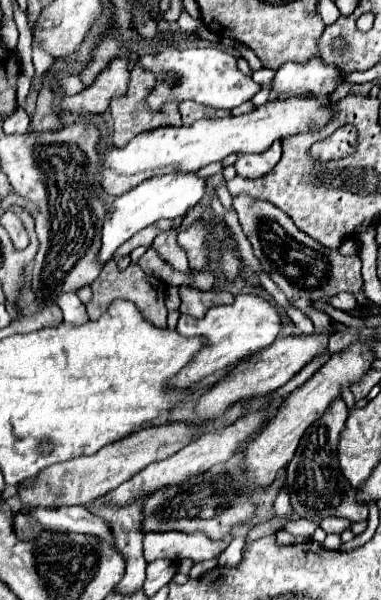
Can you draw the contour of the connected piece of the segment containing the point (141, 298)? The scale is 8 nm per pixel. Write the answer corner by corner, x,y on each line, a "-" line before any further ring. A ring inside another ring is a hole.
110,260
110,262
104,266
102,274
98,276
98,280
94,280
94,284
92,284
92,292
94,292
94,296
92,296
90,304
86,306
86,308
88,308
88,316
91,321
98,320
98,318
100,318
100,316
108,310
108,306
112,304
112,300
114,300
114,298
122,298
122,300
130,300
130,302
134,302
134,304
142,310
142,314
144,314
144,316
146,316
152,324
162,326
162,328
166,326
164,284
160,282
160,290
158,290
158,286
156,286
154,278
152,278
152,276
148,276
148,274
144,274
144,272
140,270
140,266
130,264
130,266
128,266
128,270
120,272
120,270
116,268
116,262
114,262
114,260

